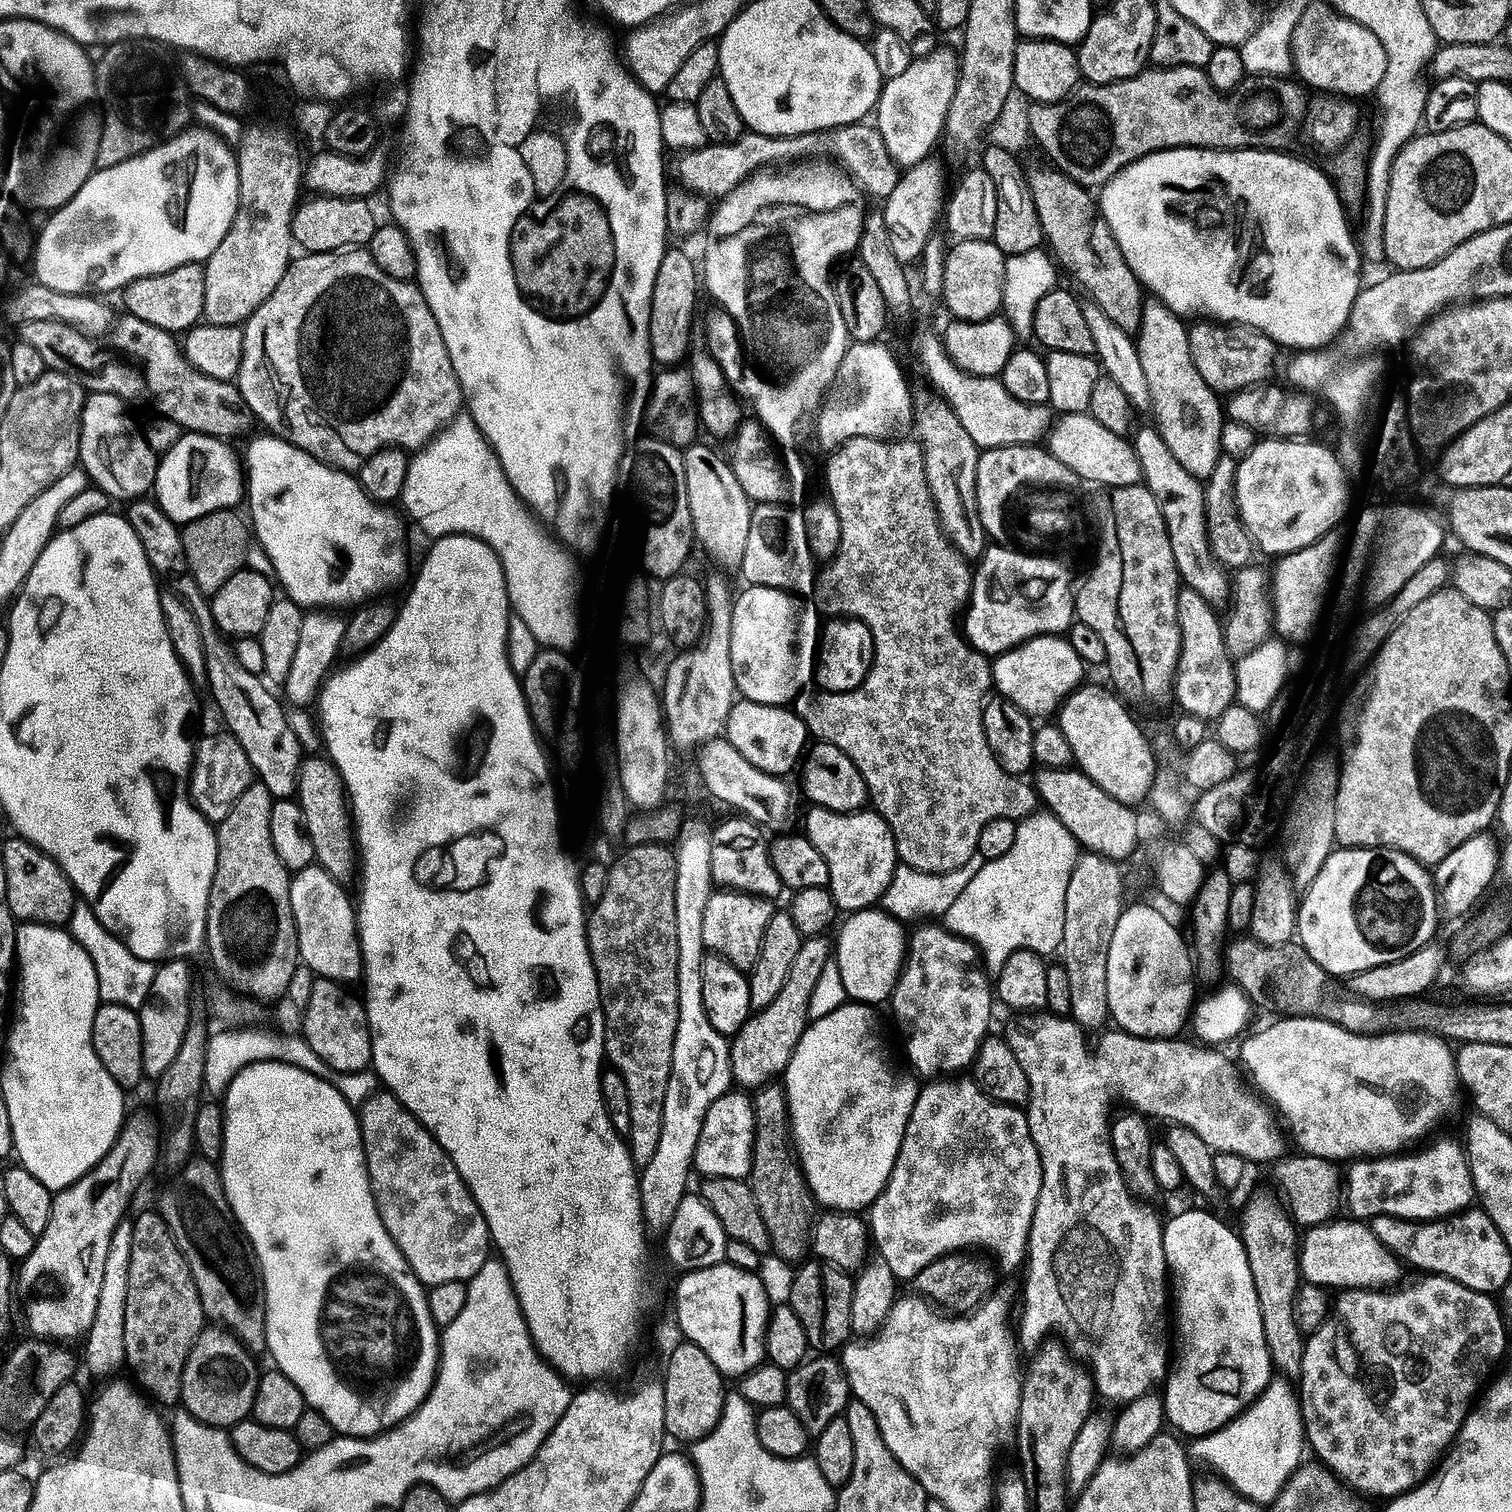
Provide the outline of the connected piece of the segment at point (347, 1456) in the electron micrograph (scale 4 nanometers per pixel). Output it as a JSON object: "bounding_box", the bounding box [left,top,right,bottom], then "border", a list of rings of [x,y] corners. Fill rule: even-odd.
{"bounding_box":[317,1259,573,1502],"border":[[[488,1259],[486,1266],[482,1266],[479,1274],[474,1279],[467,1281],[467,1285],[466,1306],[463,1307],[462,1314],[458,1314],[458,1319],[449,1328],[443,1329],[440,1341],[440,1371],[436,1373],[436,1384],[432,1387],[432,1393],[424,1404],[424,1412],[418,1409],[420,1416],[416,1416],[416,1420],[412,1420],[412,1424],[399,1424],[398,1427],[391,1428],[390,1431],[384,1432],[380,1436],[373,1436],[371,1440],[356,1440],[353,1436],[332,1439],[330,1446],[322,1446],[322,1450],[317,1451],[319,1456],[322,1456],[322,1472],[338,1472],[338,1478],[354,1478],[356,1488],[386,1488],[386,1486],[394,1486],[396,1482],[404,1482],[404,1489],[407,1492],[411,1492],[417,1486],[427,1486],[441,1492],[449,1502],[463,1502],[502,1486],[510,1477],[518,1474],[518,1470],[525,1468],[536,1457],[538,1450],[542,1450],[542,1446],[546,1442],[546,1438],[550,1438],[554,1426],[558,1426],[558,1422],[562,1422],[562,1414],[566,1414],[572,1401],[573,1389],[568,1389],[571,1388],[569,1381],[565,1380],[559,1372],[555,1372],[540,1355],[540,1351],[536,1349],[503,1259]]]}

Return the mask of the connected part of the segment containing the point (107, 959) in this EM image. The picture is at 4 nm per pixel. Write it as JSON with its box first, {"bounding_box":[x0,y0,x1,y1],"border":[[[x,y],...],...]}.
{"bounding_box":[66,903,157,1009],"border":[[[77,903],[72,919],[66,925],[67,931],[90,954],[90,962],[94,962],[94,970],[98,974],[100,998],[103,1003],[117,1004],[127,1008],[141,1009],[148,1003],[150,990],[157,987],[157,965],[151,960],[139,960],[130,949],[120,941],[94,914],[89,904]]]}

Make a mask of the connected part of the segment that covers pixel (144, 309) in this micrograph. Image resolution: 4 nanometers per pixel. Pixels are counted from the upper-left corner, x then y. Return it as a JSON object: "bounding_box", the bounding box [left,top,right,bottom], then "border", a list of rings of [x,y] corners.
{"bounding_box":[123,264,206,334],"border":[[[204,264],[178,266],[166,274],[138,278],[123,289],[124,312],[142,322],[171,334],[187,334],[204,320],[206,306],[206,267]]]}

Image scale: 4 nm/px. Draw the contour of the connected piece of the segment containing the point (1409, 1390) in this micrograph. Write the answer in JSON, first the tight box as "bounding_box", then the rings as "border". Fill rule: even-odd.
{"bounding_box":[1298,1276,1508,1498],"border":[[[1422,1276],[1401,1287],[1403,1290],[1416,1288],[1416,1312],[1396,1312],[1395,1290],[1341,1291],[1328,1319],[1319,1328],[1320,1340],[1307,1341],[1304,1369],[1298,1381],[1307,1447],[1320,1455],[1317,1456],[1319,1463],[1331,1468],[1349,1488],[1365,1497],[1395,1498],[1424,1483],[1456,1443],[1468,1413],[1489,1383],[1488,1375],[1508,1348],[1504,1316],[1496,1308],[1486,1308],[1487,1295],[1455,1285],[1448,1276]],[[1396,1324],[1408,1324],[1408,1332],[1416,1332],[1414,1354],[1410,1358],[1396,1356],[1397,1347],[1392,1340],[1396,1340],[1396,1332],[1404,1332],[1404,1328],[1396,1328]],[[1380,1372],[1388,1376],[1385,1400],[1372,1396],[1376,1392],[1372,1380],[1378,1379]]]}

